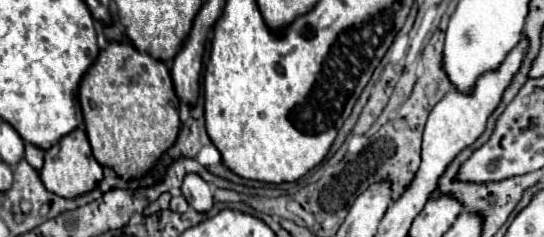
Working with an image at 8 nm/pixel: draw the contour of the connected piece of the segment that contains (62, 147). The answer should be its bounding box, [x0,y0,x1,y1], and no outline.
[40,128,102,198]

